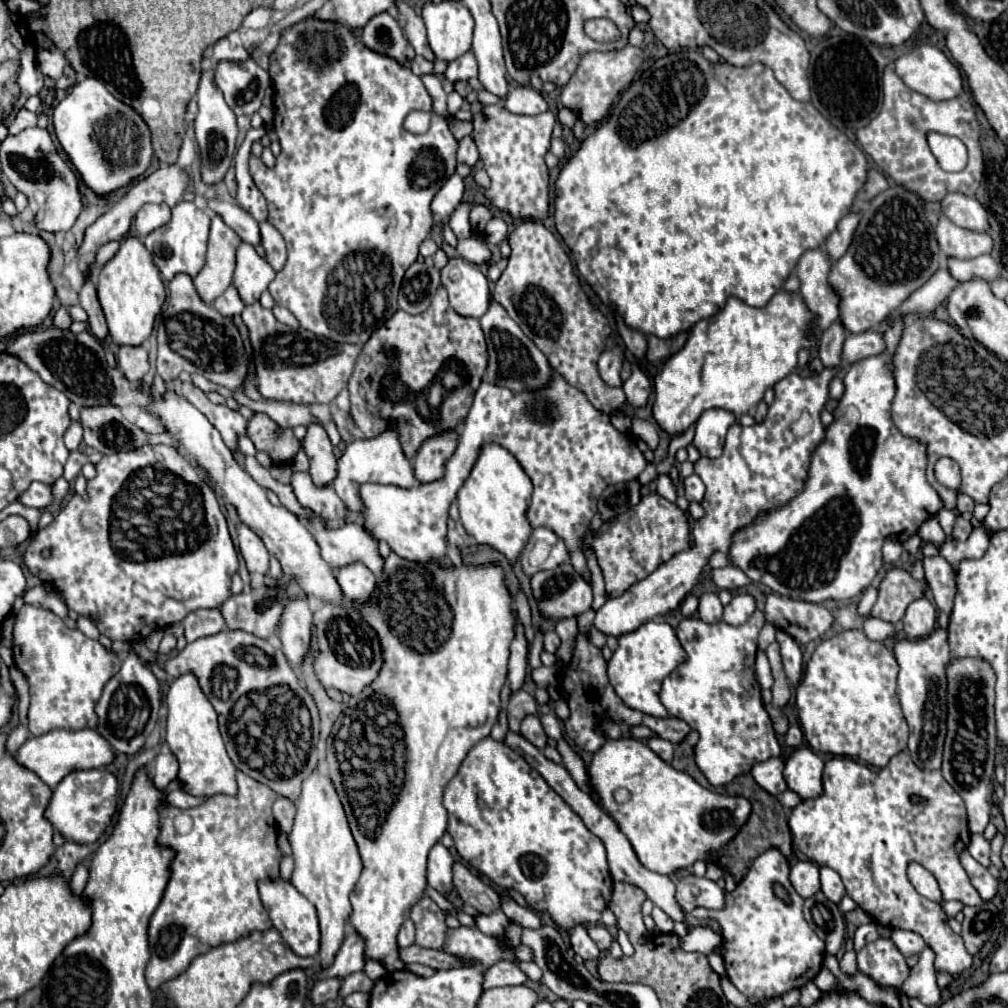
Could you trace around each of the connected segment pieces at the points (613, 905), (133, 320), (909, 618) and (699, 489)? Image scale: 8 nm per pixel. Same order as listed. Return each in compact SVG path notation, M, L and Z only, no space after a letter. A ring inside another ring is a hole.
M614 883L612 899L608 907L618 919L618 929L626 931L632 943L636 943L638 937L646 933L642 923L642 913L640 913L640 907L644 901L646 901L646 895L642 889L628 883Z
M126 235L120 241L118 253L102 267L96 289L112 341L118 345L142 345L154 327L154 319L164 305L166 293L160 279L160 271L154 265L150 251L138 237Z
M926 597L916 599L906 609L902 623L908 639L924 639L936 629L936 609Z
M696 473L684 479L684 487L686 487L686 499L688 499L688 501L696 501L696 503L702 503L706 487L704 487L702 479L700 479Z

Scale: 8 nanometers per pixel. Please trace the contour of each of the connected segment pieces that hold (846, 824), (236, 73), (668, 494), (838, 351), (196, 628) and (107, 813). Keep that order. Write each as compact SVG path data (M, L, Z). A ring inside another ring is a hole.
M906 751L898 753L884 769L872 769L864 763L858 763L850 757L834 757L824 767L824 791L816 799L800 801L788 817L794 845L814 863L826 865L840 873L846 893L866 911L876 923L892 925L900 929L916 931L924 941L936 951L934 967L958 979L966 969L972 967L972 955L966 951L964 939L956 935L946 923L940 909L940 903L934 903L916 893L906 877L906 863L918 861L936 877L942 897L956 899L966 905L982 903L978 891L972 887L966 871L962 869L958 855L970 843L970 831L966 823L966 809L960 795L942 779L940 771L920 771L914 767ZM910 795L924 797L922 803L914 805Z
M252 57L242 63L220 61L216 67L216 85L236 115L252 115L262 105L270 75Z
M660 475L660 477L656 477L654 479L654 483L656 483L656 489L658 489L658 493L664 497L664 499L668 499L670 503L676 503L676 489L674 489L674 485L672 485L672 479L670 479L670 475Z
M834 321L826 331L822 331L820 341L818 341L818 355L826 367L840 365L844 339L846 339L846 329L842 327L840 321Z
M198 609L188 613L188 617L184 619L184 635L186 641L192 643L200 637L208 637L208 635L216 635L222 629L226 629L226 621L222 617L222 611L216 609Z
M88 769L88 771L72 771L66 775L58 789L54 789L54 795L50 799L50 805L46 809L46 817L58 829L66 839L72 839L76 843L90 843L96 841L104 829L110 825L118 805L118 781L114 773L108 769Z

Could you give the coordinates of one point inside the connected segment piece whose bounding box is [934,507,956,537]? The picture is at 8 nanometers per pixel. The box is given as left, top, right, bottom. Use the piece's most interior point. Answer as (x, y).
(945, 517)

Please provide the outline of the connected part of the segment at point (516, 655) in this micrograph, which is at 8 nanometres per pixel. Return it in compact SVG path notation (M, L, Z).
M518 623L516 639L510 645L510 663L508 663L508 685L510 685L512 693L522 689L524 677L526 677L526 669L528 669L528 645L526 645L524 629Z

